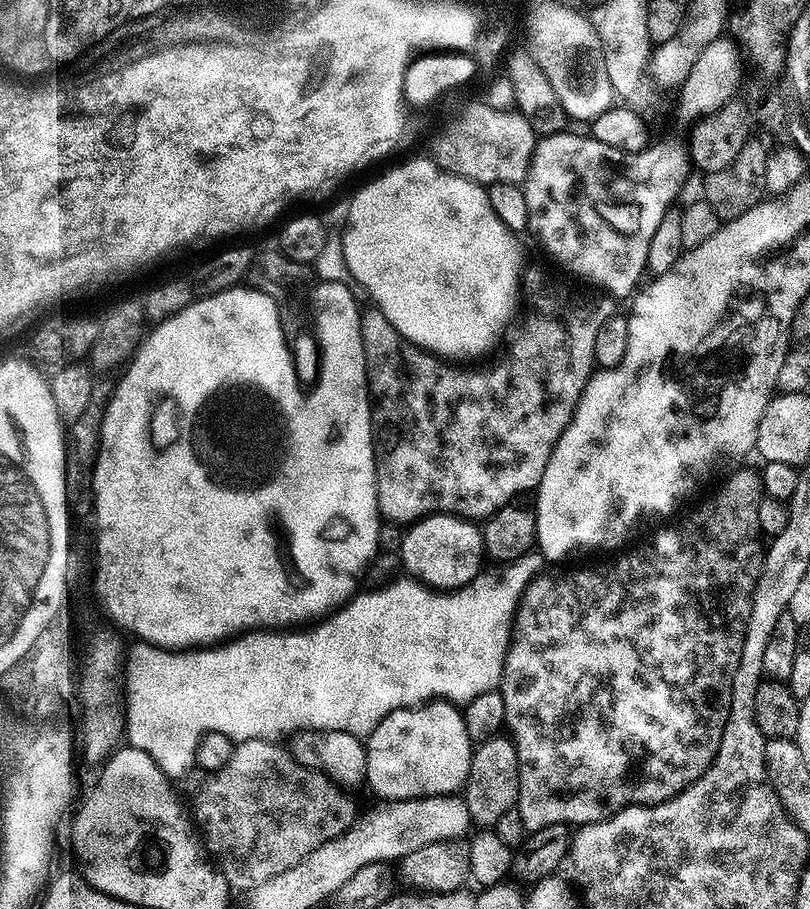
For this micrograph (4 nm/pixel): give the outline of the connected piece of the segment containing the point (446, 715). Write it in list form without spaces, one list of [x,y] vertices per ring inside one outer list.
[[[430,700],[427,704],[418,704],[415,708],[399,708],[390,714],[386,714],[386,718],[382,718],[382,722],[378,722],[378,726],[372,733],[366,737],[366,747],[368,749],[368,778],[367,787],[372,787],[372,792],[381,801],[390,800],[417,800],[423,796],[450,796],[459,793],[464,787],[466,778],[470,774],[470,762],[472,761],[472,753],[474,745],[470,734],[466,734],[466,722],[464,721],[463,711],[455,704],[449,704],[446,700]]]

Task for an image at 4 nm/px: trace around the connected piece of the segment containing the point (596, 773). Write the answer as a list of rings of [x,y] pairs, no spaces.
[[[755,467],[740,468],[733,476],[725,478],[724,485],[713,496],[706,497],[693,510],[692,517],[685,524],[658,529],[649,544],[625,547],[613,555],[617,555],[613,560],[588,564],[585,568],[560,568],[557,572],[544,570],[528,583],[516,607],[512,641],[508,644],[504,676],[498,689],[506,702],[506,732],[520,759],[515,808],[520,812],[525,833],[531,834],[555,824],[597,824],[624,808],[661,804],[691,786],[710,767],[722,742],[722,730],[730,710],[730,686],[734,682],[734,670],[738,670],[738,658],[742,658],[742,642],[750,618],[754,586],[760,577],[766,551],[765,545],[760,545],[762,533],[758,526],[761,499],[759,471]]]

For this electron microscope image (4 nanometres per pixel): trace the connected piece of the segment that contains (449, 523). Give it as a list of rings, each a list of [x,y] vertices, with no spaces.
[[[437,512],[417,520],[405,531],[398,558],[409,577],[441,592],[464,588],[480,575],[486,564],[484,534],[479,523],[447,512]]]

